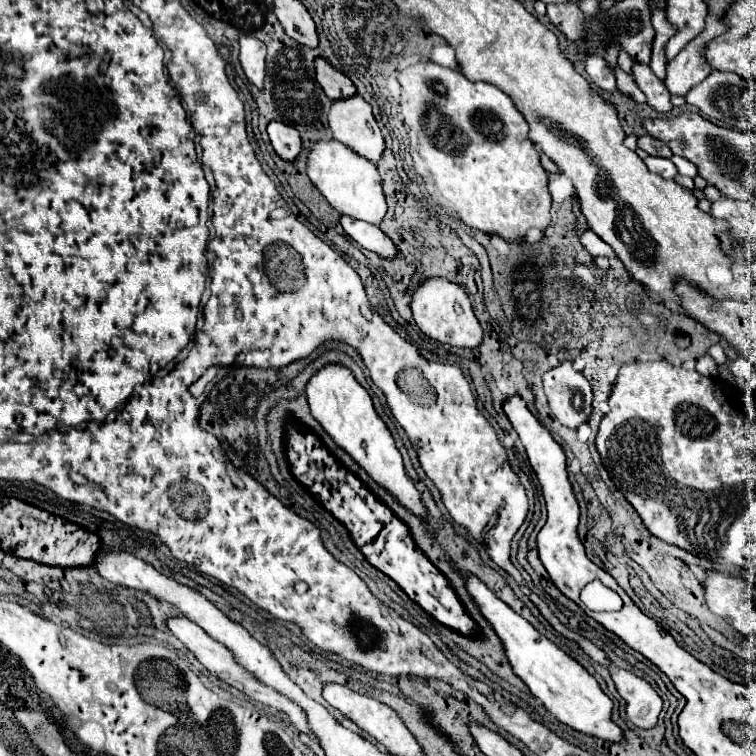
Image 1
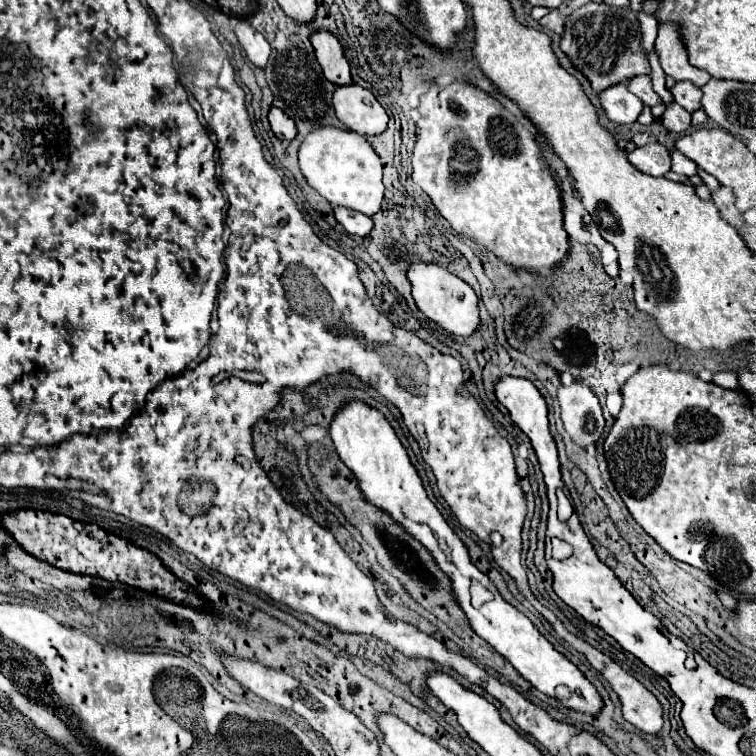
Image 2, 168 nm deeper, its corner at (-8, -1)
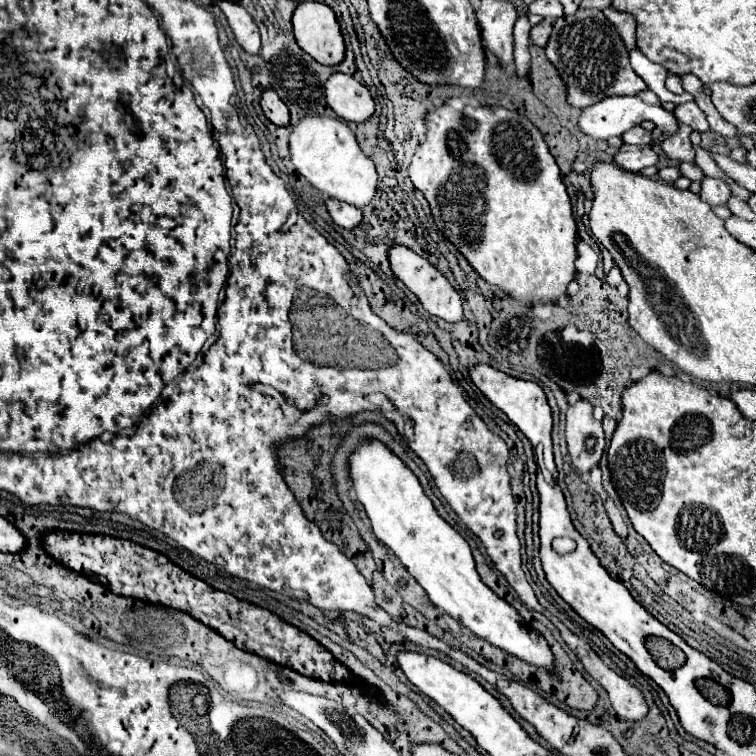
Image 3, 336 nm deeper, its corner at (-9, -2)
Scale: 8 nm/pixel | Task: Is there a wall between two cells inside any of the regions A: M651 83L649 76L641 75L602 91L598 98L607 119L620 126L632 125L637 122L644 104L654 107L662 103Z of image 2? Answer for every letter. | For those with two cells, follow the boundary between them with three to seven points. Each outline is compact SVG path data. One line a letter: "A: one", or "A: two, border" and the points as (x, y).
A: two, border (627, 83), (626, 86), (644, 103)

